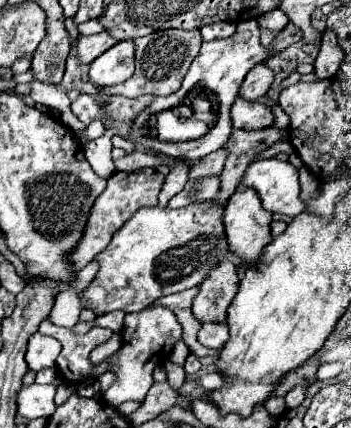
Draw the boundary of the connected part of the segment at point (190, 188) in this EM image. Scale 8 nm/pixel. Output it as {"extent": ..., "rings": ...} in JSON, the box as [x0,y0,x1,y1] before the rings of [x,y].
{"extent":[169,174,221,208],"rings":[[[219,174],[197,178],[197,180],[189,180],[185,184],[183,192],[179,192],[177,196],[171,198],[169,206],[171,208],[181,208],[181,206],[187,206],[191,202],[201,202],[201,200],[207,200],[207,198],[215,198],[217,190],[219,190],[219,184],[221,184]]]}

